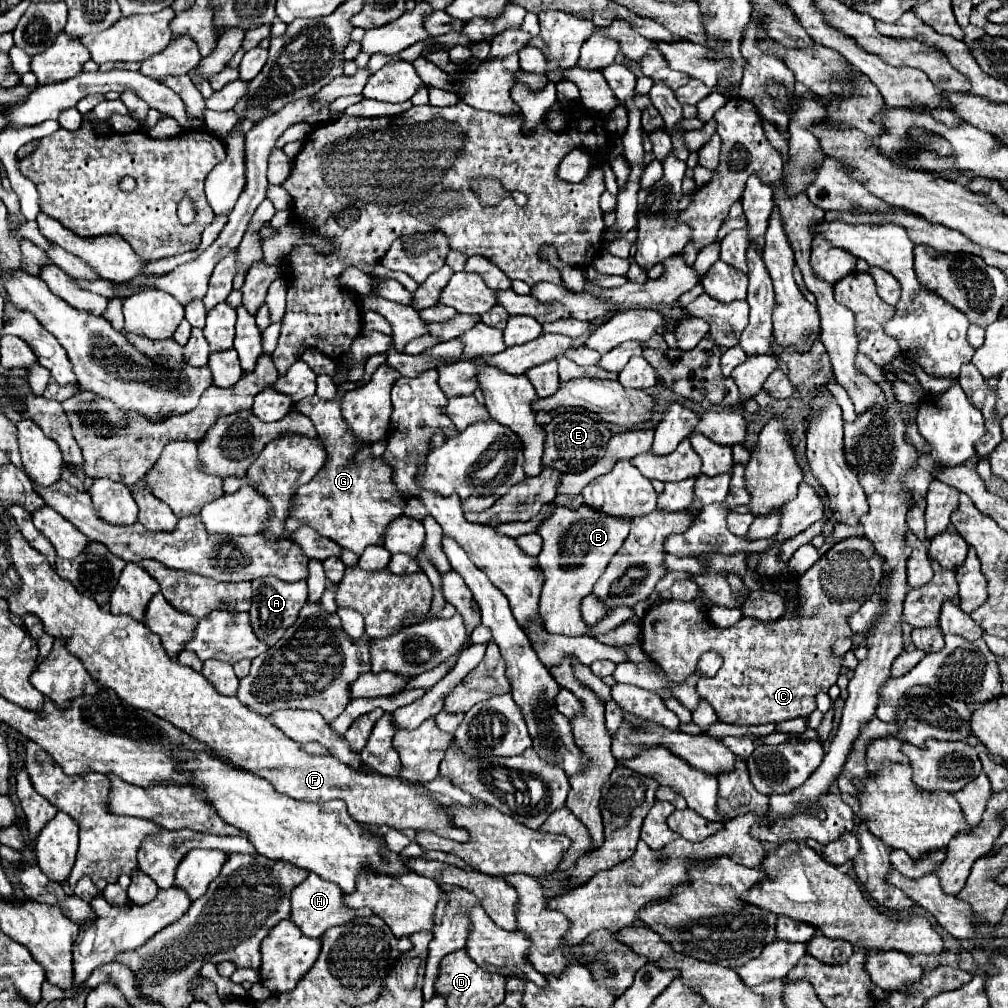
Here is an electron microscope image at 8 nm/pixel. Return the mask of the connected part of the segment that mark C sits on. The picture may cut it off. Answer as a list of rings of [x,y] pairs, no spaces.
[[[852,537],[835,543],[827,557],[852,565],[852,573],[860,577],[860,589],[848,601],[832,601],[824,593],[824,569],[828,565],[812,565],[798,577],[800,605],[792,615],[792,641],[788,641],[788,615],[776,623],[760,623],[756,619],[740,619],[736,625],[720,629],[706,619],[704,603],[698,597],[692,603],[660,601],[642,619],[640,645],[644,653],[664,669],[674,685],[682,685],[696,673],[696,663],[702,653],[718,651],[724,665],[714,677],[700,677],[696,691],[700,699],[708,701],[718,721],[734,725],[762,725],[780,723],[788,719],[808,717],[816,709],[816,693],[828,691],[840,673],[840,659],[832,657],[830,647],[840,637],[852,637],[848,617],[874,593],[882,579],[882,565],[872,543],[866,537]]]

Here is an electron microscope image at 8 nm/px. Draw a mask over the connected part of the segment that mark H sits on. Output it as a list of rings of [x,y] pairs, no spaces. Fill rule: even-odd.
[[[310,873],[306,877],[304,883],[296,885],[292,889],[292,895],[290,895],[290,901],[292,901],[292,913],[290,913],[290,921],[294,925],[300,927],[300,931],[306,935],[306,937],[320,937],[328,927],[334,927],[334,925],[342,925],[342,923],[348,923],[356,917],[366,917],[366,915],[372,915],[370,909],[348,909],[344,903],[342,903],[342,889],[332,883],[332,881],[326,881],[326,879],[320,879],[316,877],[316,873]]]

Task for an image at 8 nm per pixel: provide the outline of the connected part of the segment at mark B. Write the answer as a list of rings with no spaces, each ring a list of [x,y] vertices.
[[[582,505],[578,511],[568,507],[554,507],[552,515],[540,525],[540,537],[544,539],[542,553],[538,555],[540,567],[546,575],[542,597],[540,597],[540,615],[548,633],[560,635],[586,635],[588,625],[580,615],[580,603],[592,593],[594,583],[604,573],[610,559],[616,555],[624,543],[630,529],[630,521],[608,517],[600,511],[588,509]]]

